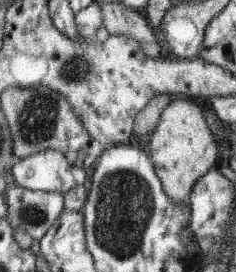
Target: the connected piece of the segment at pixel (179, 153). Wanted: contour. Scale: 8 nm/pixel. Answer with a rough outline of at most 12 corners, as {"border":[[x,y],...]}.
{"border":[[192,99],[153,130],[164,192],[186,202],[218,158],[218,138]]}

